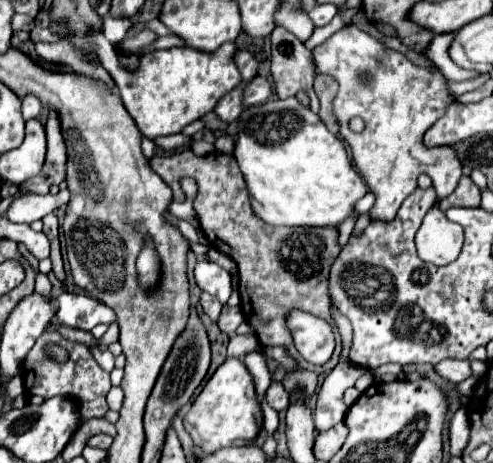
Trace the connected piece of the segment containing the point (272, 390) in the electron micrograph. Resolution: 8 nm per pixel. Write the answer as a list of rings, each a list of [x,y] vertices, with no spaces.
[[[270,383],[268,391],[266,391],[266,399],[268,399],[268,405],[276,411],[284,411],[288,409],[288,391],[282,387],[282,383]]]

